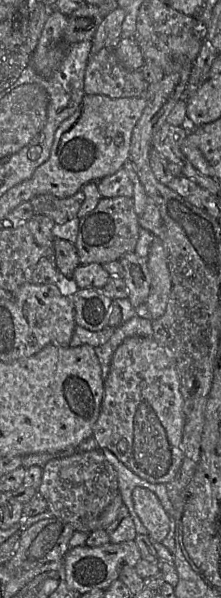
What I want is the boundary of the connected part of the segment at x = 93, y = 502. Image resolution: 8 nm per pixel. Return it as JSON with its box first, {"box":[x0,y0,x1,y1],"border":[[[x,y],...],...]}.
{"box":[37,448,119,533],"border":[[[100,448],[50,460],[43,467],[41,485],[37,490],[46,499],[54,516],[70,523],[76,532],[90,533],[102,529],[98,517],[119,494],[119,475]]]}

